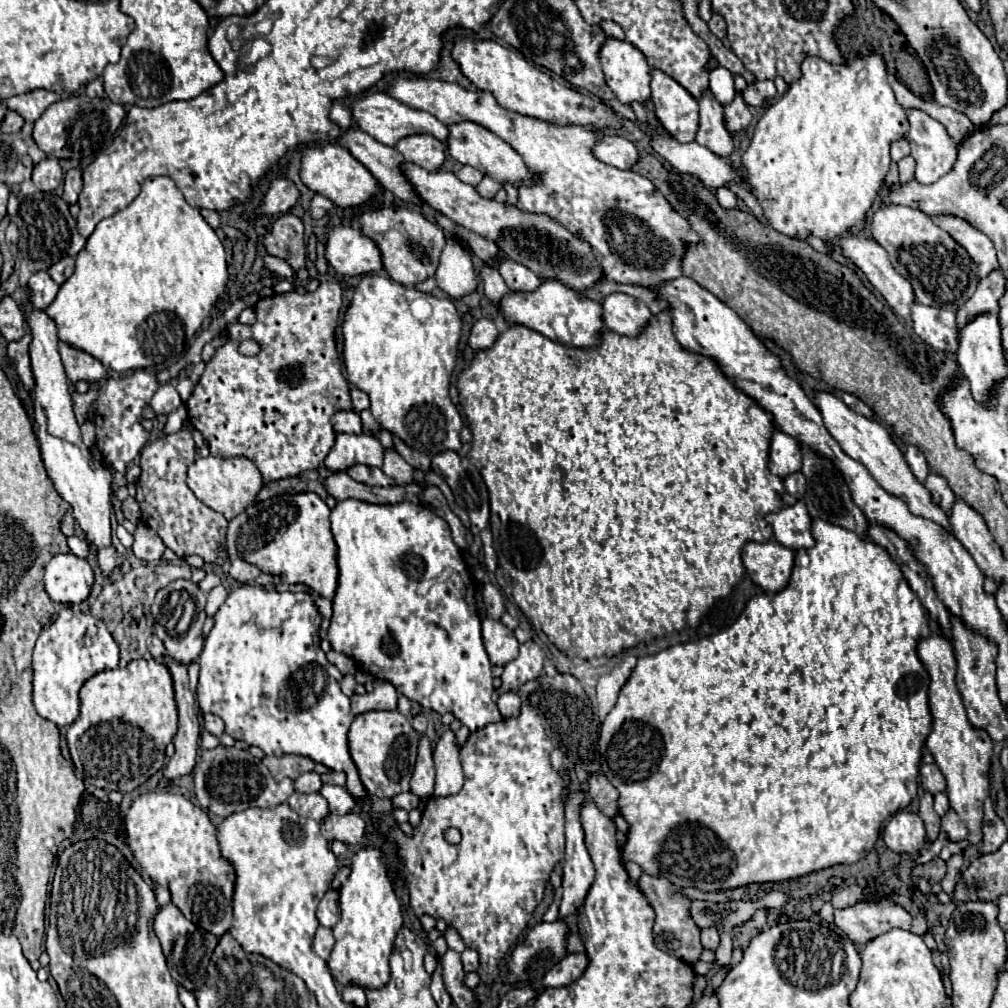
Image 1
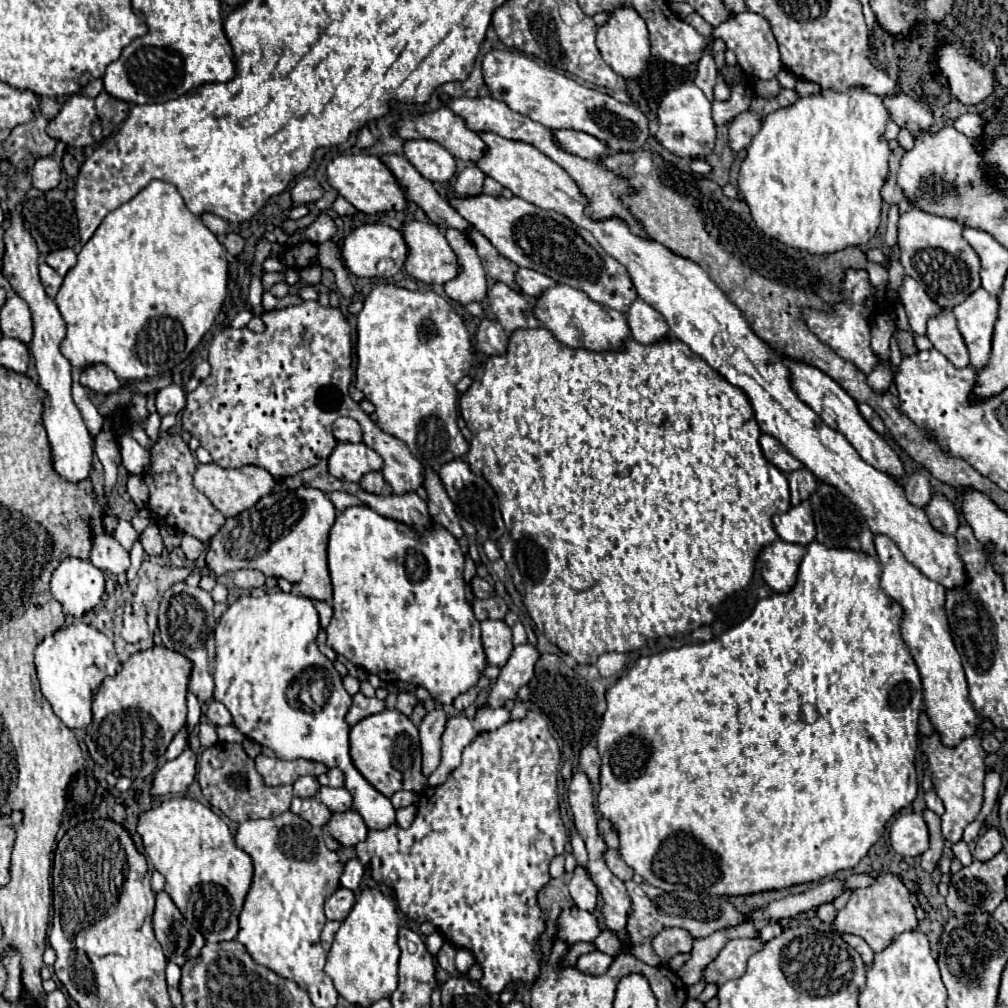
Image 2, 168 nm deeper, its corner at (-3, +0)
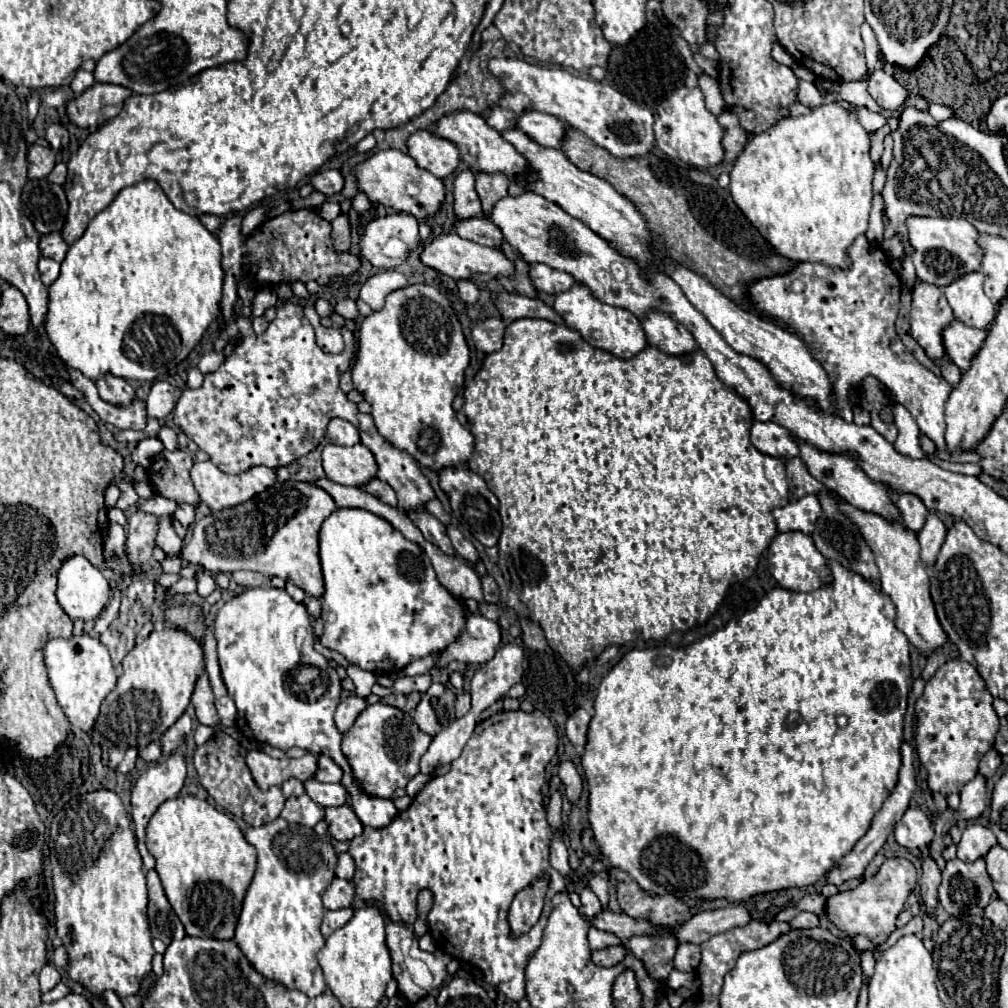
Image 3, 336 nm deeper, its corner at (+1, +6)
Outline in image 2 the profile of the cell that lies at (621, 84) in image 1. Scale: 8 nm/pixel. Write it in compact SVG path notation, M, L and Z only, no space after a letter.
M619 6L611 10L607 22L597 28L597 48L617 74L621 74L623 78L639 78L639 74L647 70L649 58L649 32L645 20L631 6Z

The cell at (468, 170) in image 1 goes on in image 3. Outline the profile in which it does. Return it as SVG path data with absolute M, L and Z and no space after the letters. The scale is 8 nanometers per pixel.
M465 168L455 176L453 196L455 196L455 216L457 218L473 218L473 216L483 214L481 200L475 192L475 174L473 174L473 170Z

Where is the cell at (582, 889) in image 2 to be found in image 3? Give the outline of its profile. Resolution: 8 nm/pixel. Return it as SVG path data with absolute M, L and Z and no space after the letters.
M583 886L579 890L579 896L581 896L581 912L585 916L591 918L591 916L597 916L601 912L601 902L599 902L599 898L593 894L593 890L589 886Z

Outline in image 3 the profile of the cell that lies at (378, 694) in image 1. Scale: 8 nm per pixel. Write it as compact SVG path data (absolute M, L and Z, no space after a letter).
M349 694L345 700L341 700L337 712L335 712L335 724L339 732L347 732L355 718L367 708L367 698L359 698L357 694Z

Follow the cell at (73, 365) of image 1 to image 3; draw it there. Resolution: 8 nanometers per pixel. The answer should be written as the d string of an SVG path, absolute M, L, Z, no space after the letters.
M105 374L95 384L97 384L97 390L99 390L99 396L105 402L123 404L125 406L125 404L131 404L131 400L135 398L135 390L129 386L129 382L125 378L117 378L117 376Z

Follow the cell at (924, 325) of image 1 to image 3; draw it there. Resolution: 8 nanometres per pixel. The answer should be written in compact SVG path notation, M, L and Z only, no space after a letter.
M953 320L951 324L947 324L947 328L943 328L943 346L947 356L961 370L967 370L971 366L971 358L985 342L985 336L987 336L987 330L967 328L963 322Z

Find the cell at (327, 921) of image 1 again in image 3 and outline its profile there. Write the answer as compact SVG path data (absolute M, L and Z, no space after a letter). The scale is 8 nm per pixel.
M335 878L329 884L329 888L323 892L323 906L327 910L351 908L353 906L353 898L355 898L353 886L347 880L343 880L343 878Z

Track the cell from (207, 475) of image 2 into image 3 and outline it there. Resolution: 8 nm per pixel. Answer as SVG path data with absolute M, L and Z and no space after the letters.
M207 460L207 462L195 462L193 464L191 480L193 480L193 486L195 486L199 498L205 506L209 506L211 510L223 510L223 508L231 508L231 506L237 506L241 502L247 502L255 494L273 486L275 470L267 468L267 466L255 466L255 468L249 468L247 472L241 472L241 474L225 474L213 462Z

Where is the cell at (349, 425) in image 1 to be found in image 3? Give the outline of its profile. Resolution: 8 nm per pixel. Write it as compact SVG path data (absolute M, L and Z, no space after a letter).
M333 418L327 428L327 442L341 446L355 446L359 442L359 432L351 422L343 418Z

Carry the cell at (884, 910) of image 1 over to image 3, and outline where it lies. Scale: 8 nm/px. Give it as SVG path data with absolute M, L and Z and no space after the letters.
M887 858L873 878L865 878L861 882L861 886L857 886L855 890L839 892L839 894L831 896L827 900L825 912L827 912L829 920L839 930L843 930L845 934L849 934L849 936L863 934L871 942L881 944L889 938L891 932L895 932L897 916L903 910L903 904L905 904L911 888L915 886L915 882L917 882L915 866L909 860L905 860L905 858Z

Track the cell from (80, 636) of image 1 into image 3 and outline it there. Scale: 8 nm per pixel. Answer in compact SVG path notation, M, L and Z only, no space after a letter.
M89 634L71 636L67 640L53 638L45 644L45 668L49 684L57 696L57 704L71 722L75 730L87 732L93 728L95 718L99 716L99 706L105 696L115 688L117 672L111 664L107 646Z

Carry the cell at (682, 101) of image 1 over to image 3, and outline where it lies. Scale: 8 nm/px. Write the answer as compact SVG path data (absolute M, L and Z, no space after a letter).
M681 86L677 88L663 104L657 106L657 116L653 130L655 130L655 142L659 150L663 150L669 158L677 158L681 162L709 168L723 160L723 128L719 126L717 118L707 110L705 98L699 86Z

